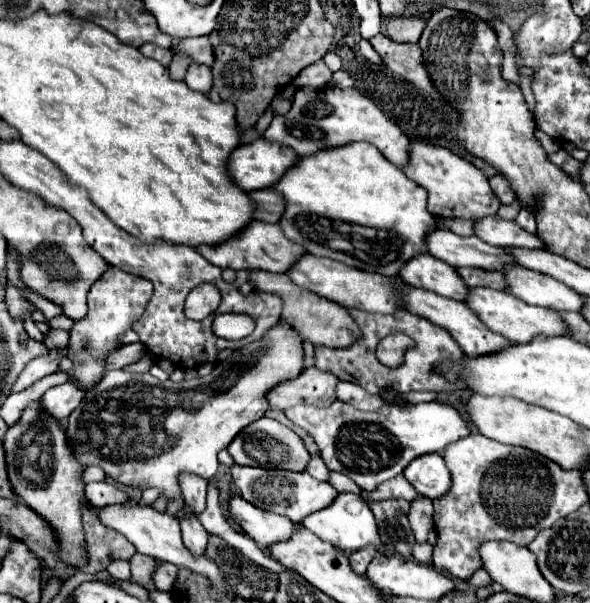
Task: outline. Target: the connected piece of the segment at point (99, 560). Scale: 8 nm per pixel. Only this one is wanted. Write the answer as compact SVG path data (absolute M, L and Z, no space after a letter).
M86 503L82 507L82 525L86 533L88 563L82 567L84 573L98 573L108 567L114 559L130 559L136 547L120 533L100 523L100 507Z

